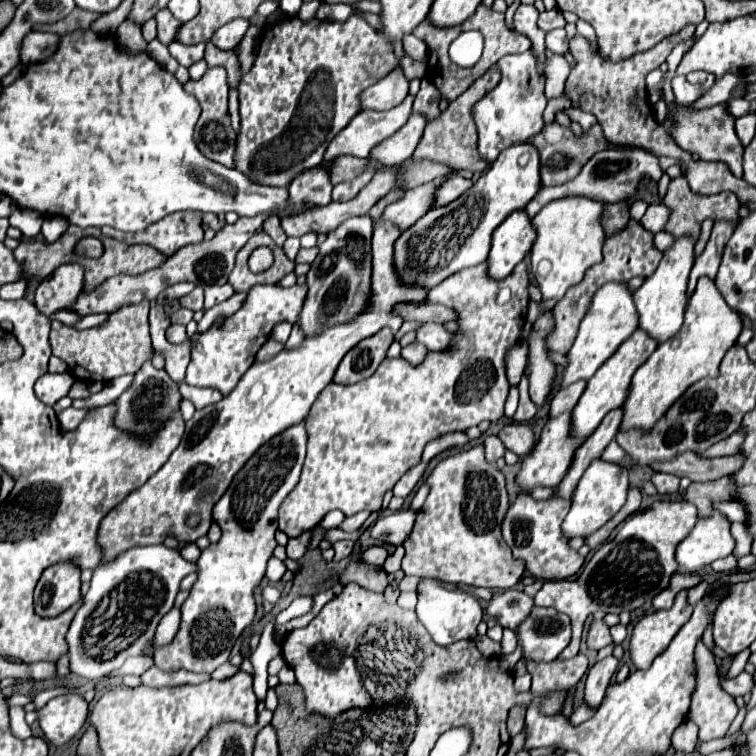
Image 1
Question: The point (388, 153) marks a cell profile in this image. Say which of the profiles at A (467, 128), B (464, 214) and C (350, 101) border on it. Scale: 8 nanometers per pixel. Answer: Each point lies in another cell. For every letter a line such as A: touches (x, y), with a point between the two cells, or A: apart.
A: touches (420, 139)
B: apart
C: apart

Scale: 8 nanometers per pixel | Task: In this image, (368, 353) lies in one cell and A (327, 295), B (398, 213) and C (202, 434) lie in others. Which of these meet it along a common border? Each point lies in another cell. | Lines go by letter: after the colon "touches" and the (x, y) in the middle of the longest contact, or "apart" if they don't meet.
A: apart
B: apart
C: touches (357, 344)

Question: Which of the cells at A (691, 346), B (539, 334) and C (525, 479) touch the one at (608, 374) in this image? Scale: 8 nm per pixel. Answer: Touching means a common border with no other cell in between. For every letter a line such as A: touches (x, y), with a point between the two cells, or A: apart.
A: touches (635, 372)
B: apart
C: touches (572, 428)

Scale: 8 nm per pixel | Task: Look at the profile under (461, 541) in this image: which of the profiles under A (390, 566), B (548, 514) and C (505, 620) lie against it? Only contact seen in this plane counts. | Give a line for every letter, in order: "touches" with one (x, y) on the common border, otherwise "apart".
A: touches (403, 556)
B: touches (506, 543)
C: touches (503, 590)

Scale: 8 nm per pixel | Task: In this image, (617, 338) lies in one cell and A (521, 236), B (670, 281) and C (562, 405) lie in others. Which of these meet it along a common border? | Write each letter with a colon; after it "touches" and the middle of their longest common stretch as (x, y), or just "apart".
A: apart
B: touches (636, 308)
C: touches (573, 382)

